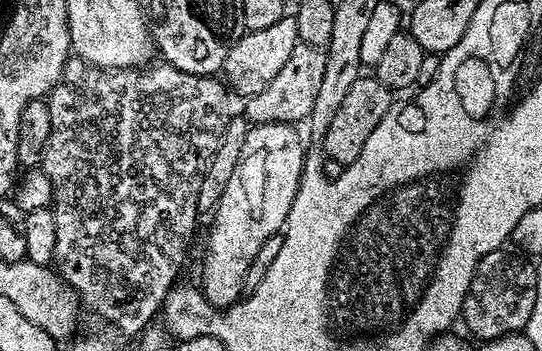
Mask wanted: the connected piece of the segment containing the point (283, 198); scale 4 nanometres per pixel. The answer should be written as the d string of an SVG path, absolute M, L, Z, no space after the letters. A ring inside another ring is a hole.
M256 123L251 126L244 141L244 153L240 153L240 161L228 185L224 189L224 197L220 197L217 207L212 212L214 224L210 227L210 236L206 239L206 260L202 263L202 283L200 290L210 304L219 309L231 307L243 298L244 273L248 273L248 265L252 265L256 253L260 253L260 245L268 241L268 237L279 234L285 228L288 209L292 209L292 201L298 192L298 184L302 181L302 139L298 136L299 128L288 123Z

